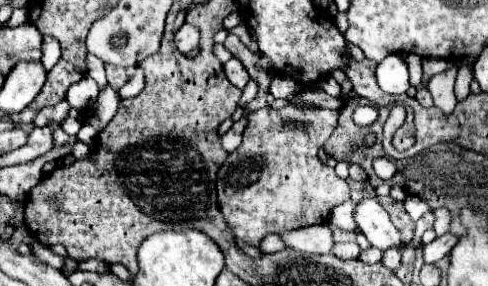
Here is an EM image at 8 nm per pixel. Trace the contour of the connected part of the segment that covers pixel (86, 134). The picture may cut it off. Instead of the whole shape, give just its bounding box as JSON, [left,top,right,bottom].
[77,125,98,144]

